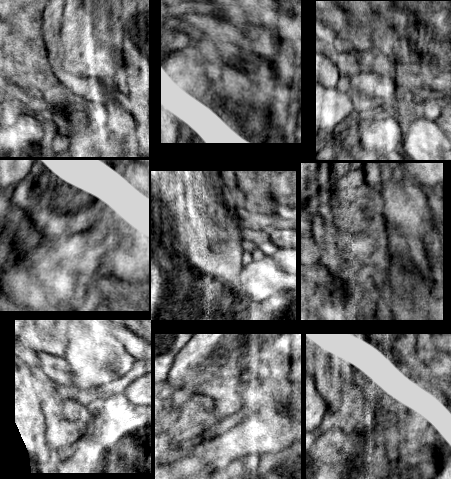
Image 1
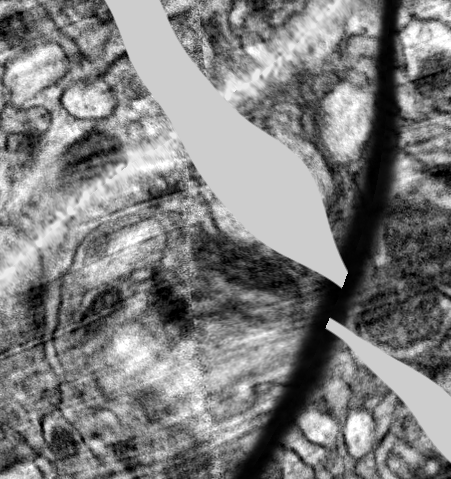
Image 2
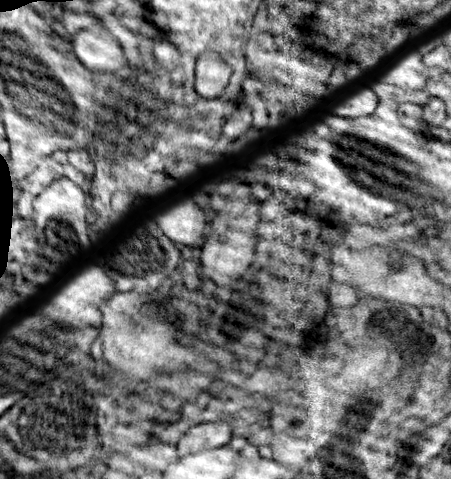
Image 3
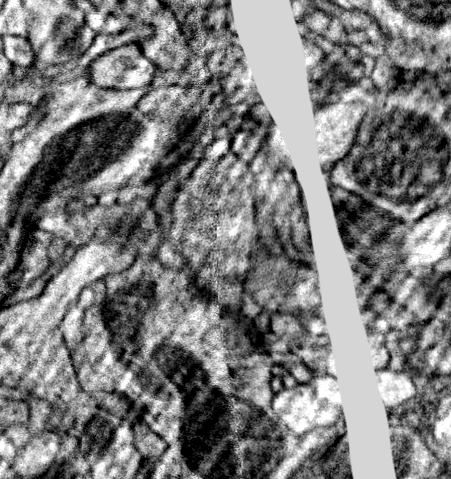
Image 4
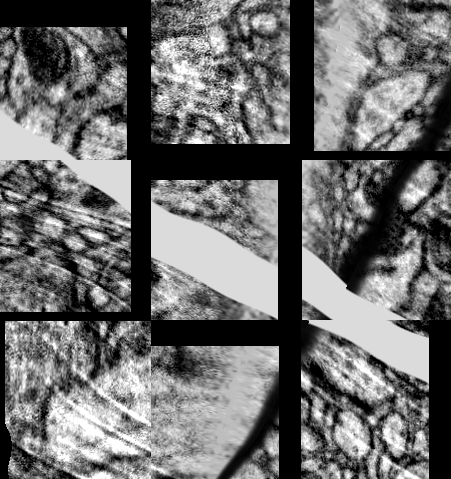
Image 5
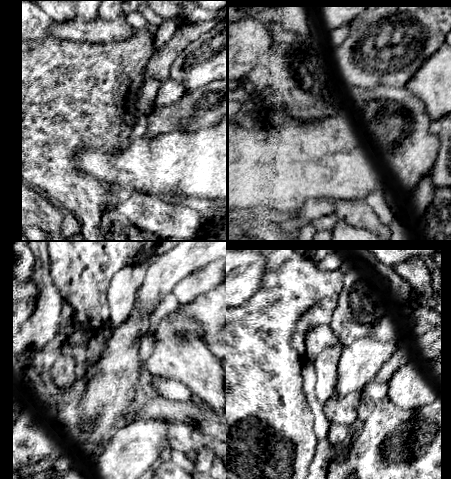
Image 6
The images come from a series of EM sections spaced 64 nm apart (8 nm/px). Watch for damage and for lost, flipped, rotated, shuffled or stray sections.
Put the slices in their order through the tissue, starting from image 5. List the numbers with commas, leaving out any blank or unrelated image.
5, 6, 2, 3, 1, 4

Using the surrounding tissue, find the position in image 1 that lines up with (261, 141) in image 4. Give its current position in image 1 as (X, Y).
(396, 169)

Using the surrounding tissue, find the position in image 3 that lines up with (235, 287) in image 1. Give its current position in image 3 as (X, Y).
(286, 478)

